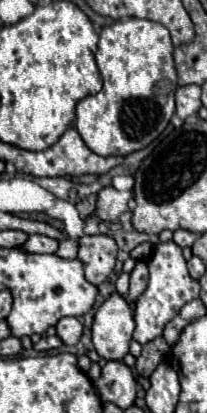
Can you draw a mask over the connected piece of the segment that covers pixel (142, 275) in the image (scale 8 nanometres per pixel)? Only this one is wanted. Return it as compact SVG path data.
M138 261L138 265L134 267L134 271L130 273L130 291L126 295L126 301L128 303L136 301L144 293L146 283L148 283L148 267L146 267L144 261Z

